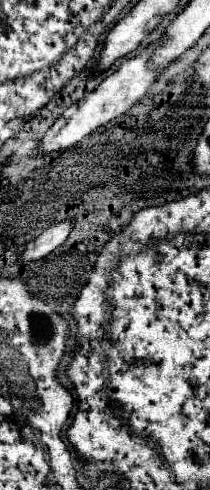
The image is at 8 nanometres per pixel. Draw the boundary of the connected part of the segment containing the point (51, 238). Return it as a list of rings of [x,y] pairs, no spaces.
[[[61,221],[61,223],[53,225],[53,227],[49,227],[47,231],[43,231],[35,241],[31,241],[25,247],[25,251],[21,255],[21,263],[25,265],[25,263],[31,263],[31,261],[47,257],[53,249],[57,249],[59,245],[65,243],[65,239],[71,233],[71,229],[73,229],[71,221]]]

